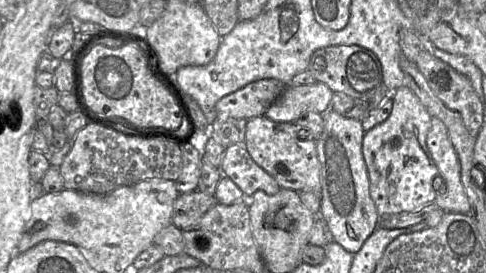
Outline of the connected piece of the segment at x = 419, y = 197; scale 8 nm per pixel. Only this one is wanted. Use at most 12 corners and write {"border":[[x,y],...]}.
{"border":[[405,85],[362,152],[379,215],[434,202],[432,116]]}

